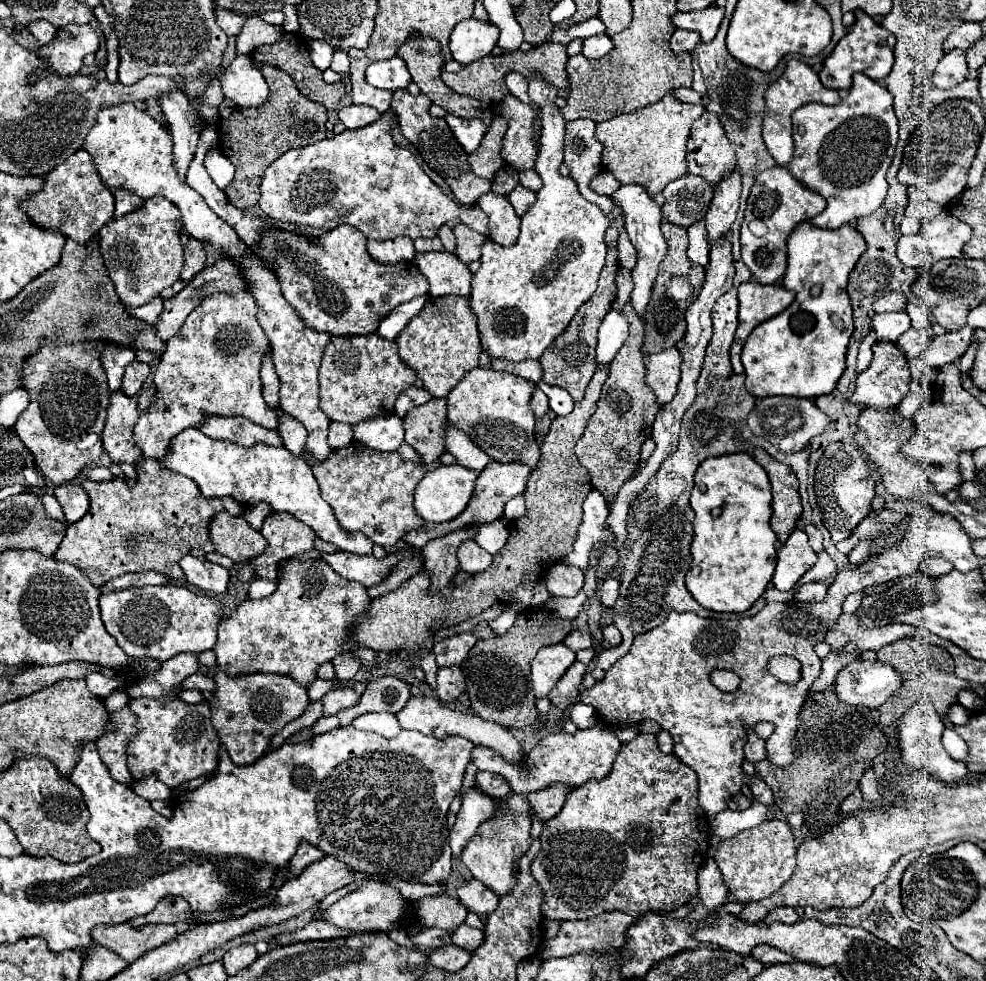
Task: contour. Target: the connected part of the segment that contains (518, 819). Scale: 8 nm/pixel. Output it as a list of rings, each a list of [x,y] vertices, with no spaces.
[[[509,793],[497,801],[497,813],[479,825],[477,833],[463,849],[461,861],[467,865],[475,879],[489,885],[489,889],[493,889],[497,895],[509,893],[509,889],[513,889],[513,881],[517,881],[517,861],[531,845],[529,831],[529,801],[517,793]]]

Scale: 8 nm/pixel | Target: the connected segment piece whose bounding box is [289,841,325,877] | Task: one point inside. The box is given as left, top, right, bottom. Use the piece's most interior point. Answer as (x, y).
(306, 854)

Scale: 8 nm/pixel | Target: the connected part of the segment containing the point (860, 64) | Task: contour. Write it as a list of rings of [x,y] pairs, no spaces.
[[[855,11],[853,27],[835,45],[835,49],[823,63],[823,69],[819,73],[821,83],[829,89],[849,89],[855,73],[865,73],[867,77],[871,77],[875,81],[885,79],[893,67],[893,47],[895,47],[895,37],[887,29],[877,25],[867,13]]]

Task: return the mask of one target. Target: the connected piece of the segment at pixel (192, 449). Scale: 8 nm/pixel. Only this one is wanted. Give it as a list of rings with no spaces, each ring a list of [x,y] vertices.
[[[185,429],[169,443],[169,451],[159,459],[163,467],[173,473],[181,473],[197,483],[203,497],[233,497],[243,505],[257,505],[265,501],[275,513],[291,513],[295,519],[311,527],[319,539],[333,543],[339,551],[355,555],[371,555],[373,543],[363,533],[341,531],[329,503],[321,499],[319,485],[305,461],[291,455],[285,447],[271,447],[257,443],[253,447],[239,447],[229,441],[217,441],[201,433],[199,429]]]

